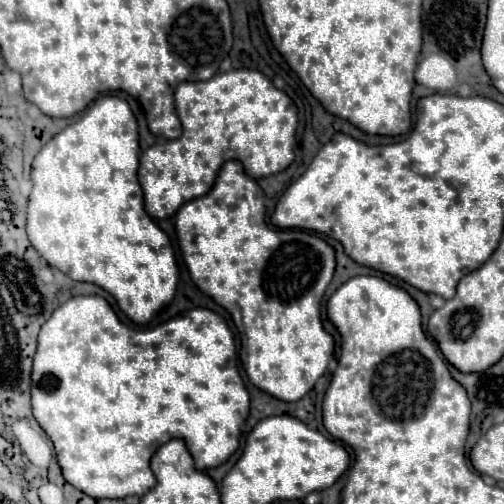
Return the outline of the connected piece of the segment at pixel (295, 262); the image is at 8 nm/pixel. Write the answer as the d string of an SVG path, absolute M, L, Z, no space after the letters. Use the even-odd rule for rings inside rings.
M230 160L220 168L216 184L228 184L222 198L218 198L218 188L214 188L210 194L186 202L178 210L174 226L180 252L194 284L232 316L240 332L240 362L248 380L282 402L296 402L314 388L334 354L334 338L324 330L320 320L320 302L336 266L334 250L312 232L266 230L264 194L260 186L244 174L238 160Z

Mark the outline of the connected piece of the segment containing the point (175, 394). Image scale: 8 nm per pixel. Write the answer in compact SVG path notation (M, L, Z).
M76 296L70 298L66 304L62 304L60 308L56 308L50 316L50 320L46 320L46 324L42 324L40 334L38 334L38 350L34 356L34 366L32 366L32 412L34 418L38 420L38 424L42 426L42 430L48 434L48 438L54 444L54 450L58 454L58 464L62 468L62 476L80 492L86 492L88 496L94 496L96 500L100 498L126 498L126 496L144 496L154 484L156 478L150 470L150 456L158 450L158 446L162 446L166 440L174 440L180 438L186 442L190 454L194 456L196 468L198 470L210 470L216 468L220 464L224 464L238 448L238 438L240 438L240 424L246 420L248 416L248 406L250 406L250 398L248 392L244 388L244 382L238 374L238 360L236 360L236 344L234 344L234 336L230 332L230 328L226 326L224 318L214 314L212 310L206 308L194 308L188 314L174 318L170 322L164 322L152 330L130 330L128 326L124 326L118 316L114 314L114 310L110 308L110 304L100 298L100 296Z

